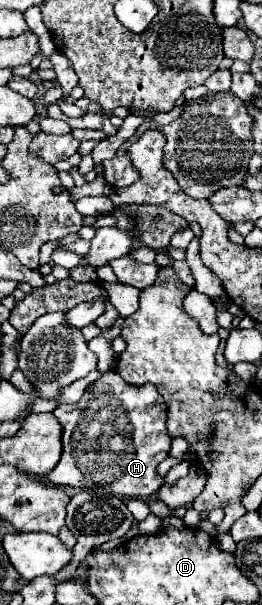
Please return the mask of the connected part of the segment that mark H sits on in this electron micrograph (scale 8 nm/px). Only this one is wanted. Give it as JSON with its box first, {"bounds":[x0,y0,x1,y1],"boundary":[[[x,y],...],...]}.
{"bounds":[47,372,171,498],"boundary":[[[105,372],[95,384],[91,384],[79,402],[59,404],[53,410],[63,426],[63,456],[59,464],[47,474],[49,482],[55,486],[73,486],[89,492],[107,492],[115,496],[143,498],[157,492],[165,478],[159,476],[157,466],[169,456],[171,436],[167,432],[167,406],[159,396],[157,388],[151,384],[133,386],[127,384],[117,372]]]}

